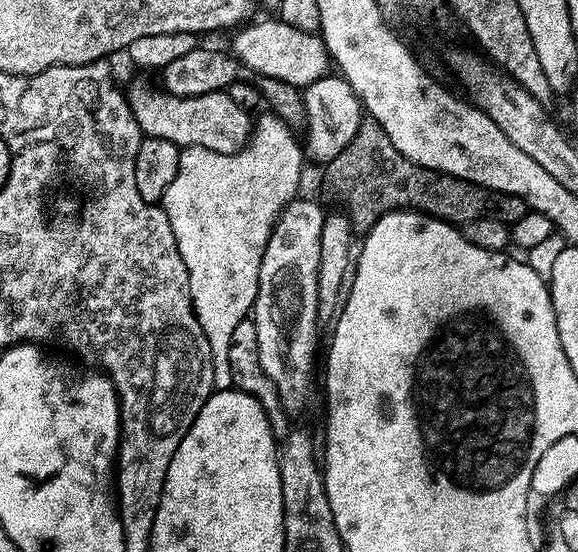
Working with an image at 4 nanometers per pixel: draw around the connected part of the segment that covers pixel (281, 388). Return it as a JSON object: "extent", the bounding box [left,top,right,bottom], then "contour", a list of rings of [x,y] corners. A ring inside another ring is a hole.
{"extent":[251,198,326,413],"contour":[[[298,198],[281,211],[277,225],[273,228],[271,238],[267,242],[267,250],[263,250],[263,258],[259,266],[259,286],[257,297],[253,303],[251,319],[255,326],[255,334],[259,334],[259,362],[263,366],[263,374],[275,382],[275,390],[279,394],[281,404],[286,413],[301,412],[309,395],[313,392],[313,367],[318,367],[317,328],[319,321],[317,307],[319,306],[319,260],[320,234],[326,209],[313,200]]]}

